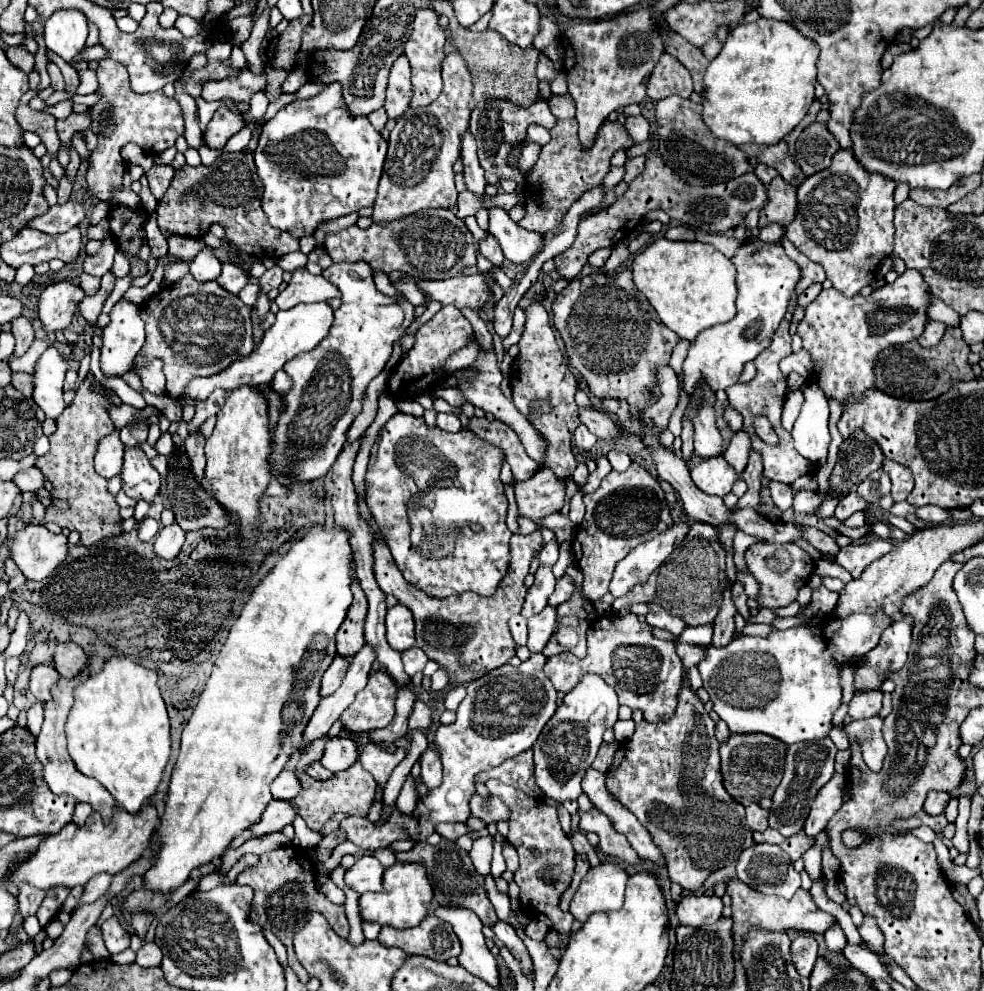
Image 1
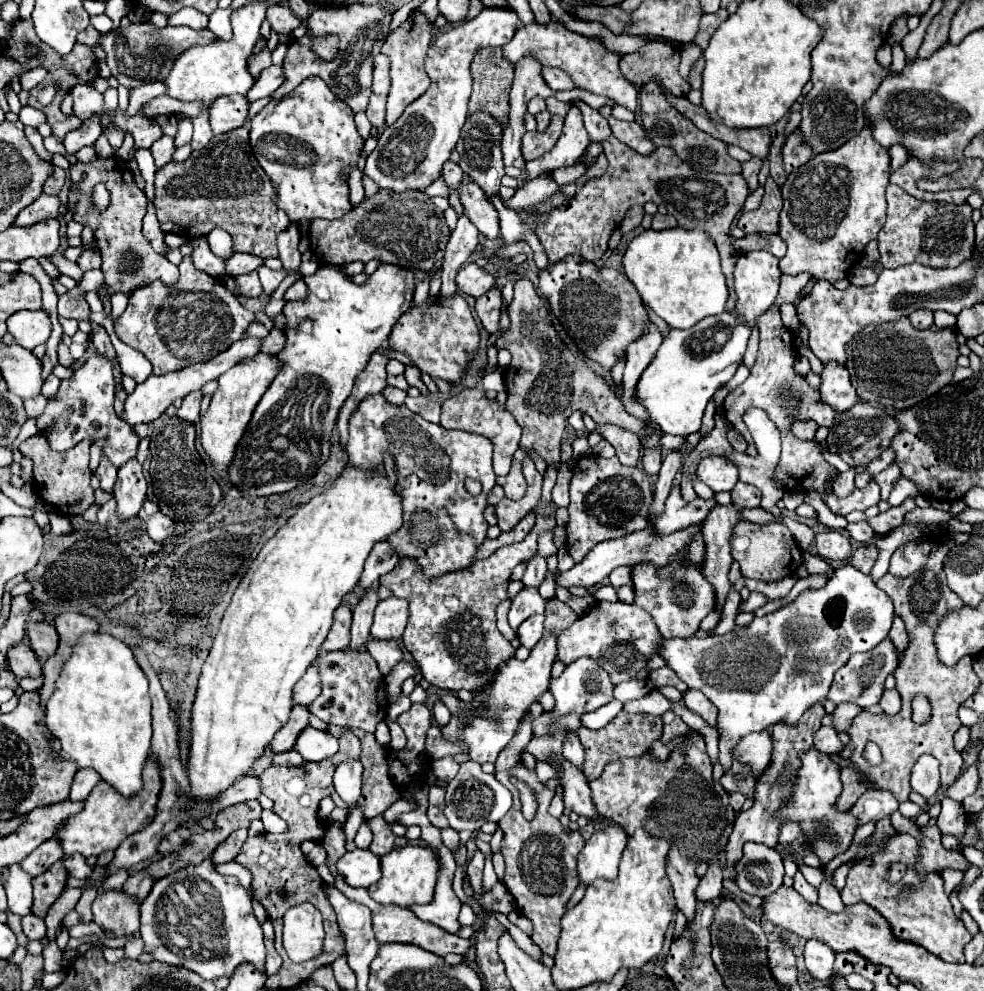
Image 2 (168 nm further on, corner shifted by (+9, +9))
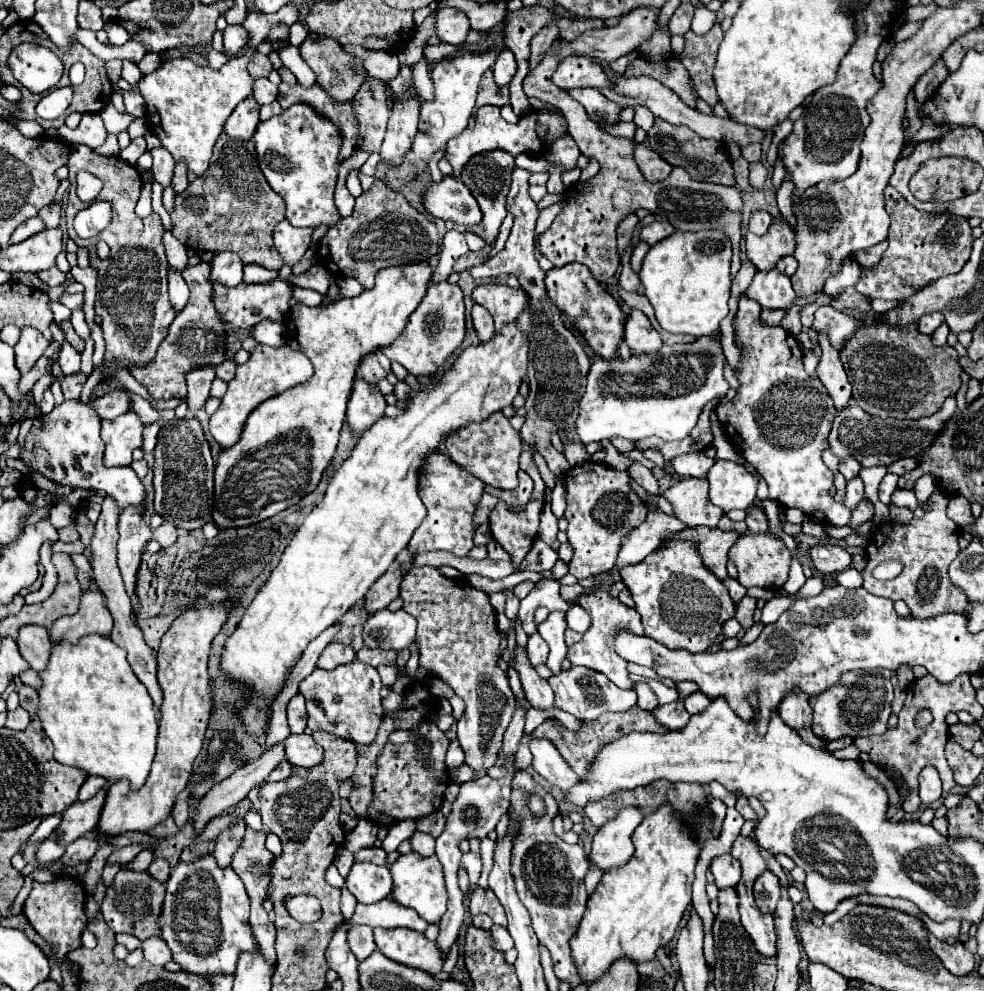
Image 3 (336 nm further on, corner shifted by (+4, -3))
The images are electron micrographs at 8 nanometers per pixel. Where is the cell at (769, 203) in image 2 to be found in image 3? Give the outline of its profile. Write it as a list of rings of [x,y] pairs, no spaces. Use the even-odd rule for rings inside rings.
[[[773,222],[769,232],[763,236],[747,234],[747,256],[757,266],[759,272],[769,272],[777,266],[783,256],[791,256],[795,250],[795,236],[789,224]]]

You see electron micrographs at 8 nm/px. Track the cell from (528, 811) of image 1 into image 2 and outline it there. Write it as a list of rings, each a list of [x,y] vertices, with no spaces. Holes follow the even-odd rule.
[[[518,766],[512,772],[496,772],[494,774],[498,782],[502,782],[514,796],[512,808],[506,812],[506,816],[498,822],[504,840],[502,840],[502,856],[506,860],[506,876],[504,876],[504,886],[508,892],[514,896],[516,908],[532,920],[534,924],[534,934],[532,940],[542,948],[542,952],[554,956],[556,946],[558,946],[558,936],[560,936],[560,920],[564,916],[566,902],[574,894],[578,886],[578,876],[576,876],[576,858],[578,852],[584,846],[584,838],[578,832],[566,834],[562,830],[562,824],[548,814],[550,800],[554,796],[554,790],[548,790],[538,782],[536,774],[530,772],[526,766]],[[510,776],[516,776],[522,780],[536,796],[538,800],[538,810],[532,820],[526,820],[522,816],[522,802],[520,802],[520,792],[518,788],[510,782]]]

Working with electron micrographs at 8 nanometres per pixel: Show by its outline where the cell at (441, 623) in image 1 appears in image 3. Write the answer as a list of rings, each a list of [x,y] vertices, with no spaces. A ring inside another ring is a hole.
[[[421,566],[411,568],[407,576],[401,582],[401,594],[403,598],[403,610],[417,618],[417,646],[421,652],[419,664],[423,664],[425,670],[429,670],[431,676],[441,678],[445,684],[453,688],[453,692],[465,700],[467,708],[463,718],[457,722],[457,740],[465,752],[465,766],[473,770],[473,778],[487,776],[489,768],[495,766],[497,756],[501,752],[503,732],[511,722],[513,710],[515,710],[515,696],[509,688],[507,674],[495,664],[497,662],[497,648],[499,648],[499,630],[495,622],[495,608],[489,602],[489,596],[481,590],[475,590],[469,582],[451,580],[437,572],[433,566]]]

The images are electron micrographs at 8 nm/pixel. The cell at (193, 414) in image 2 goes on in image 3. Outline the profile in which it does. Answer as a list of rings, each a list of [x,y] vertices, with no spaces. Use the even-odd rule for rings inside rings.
[[[195,368],[193,372],[187,374],[187,406],[191,412],[197,412],[199,408],[205,406],[213,380],[215,380],[215,368]]]

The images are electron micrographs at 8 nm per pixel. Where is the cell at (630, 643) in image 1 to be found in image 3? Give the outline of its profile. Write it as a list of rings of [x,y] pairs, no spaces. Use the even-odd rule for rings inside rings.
[[[593,588],[593,590],[585,590],[579,598],[577,604],[587,608],[587,612],[591,614],[591,626],[589,630],[583,634],[583,640],[579,644],[573,644],[567,650],[567,660],[571,660],[571,664],[577,666],[585,666],[591,670],[599,670],[601,674],[605,674],[615,686],[627,690],[633,686],[633,682],[629,680],[629,672],[627,672],[627,662],[621,660],[613,648],[613,640],[615,640],[615,632],[619,632],[621,628],[627,628],[629,632],[635,634],[643,634],[643,626],[641,626],[641,616],[637,614],[637,610],[625,606],[619,602],[619,598],[611,596],[609,590],[605,588]]]

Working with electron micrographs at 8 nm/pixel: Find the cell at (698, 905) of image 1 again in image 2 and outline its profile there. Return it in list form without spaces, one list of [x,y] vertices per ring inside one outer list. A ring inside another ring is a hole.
[[[710,866],[708,872],[704,874],[702,882],[696,888],[696,900],[698,902],[716,900],[720,896],[720,892],[722,892],[722,880],[724,880],[722,868],[720,866]]]

